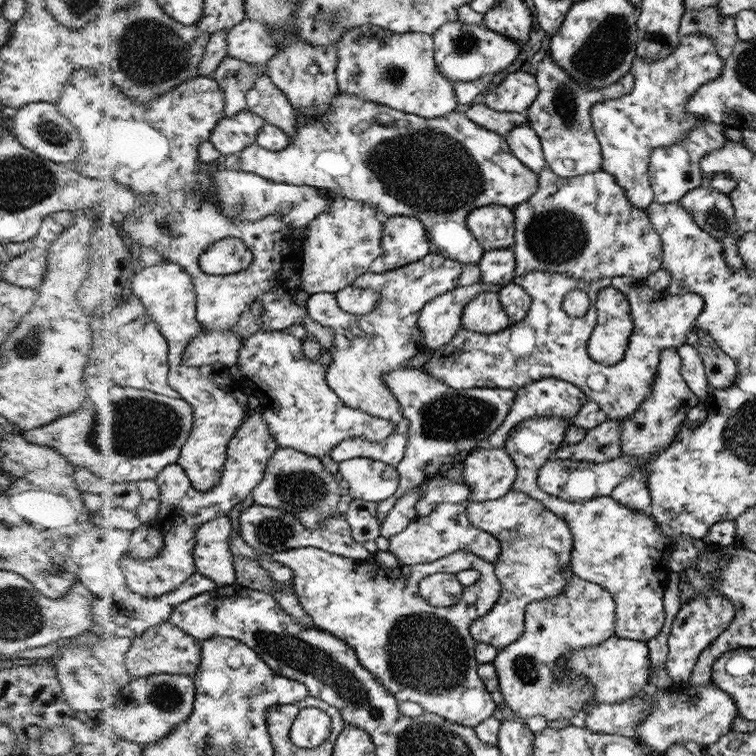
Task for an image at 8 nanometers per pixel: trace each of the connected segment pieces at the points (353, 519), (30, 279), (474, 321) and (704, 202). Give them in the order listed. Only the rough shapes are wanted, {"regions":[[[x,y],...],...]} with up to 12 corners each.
{"regions":[[[352,499],[346,512],[354,540],[381,535],[378,501]],[[30,245],[10,260],[3,280],[37,288],[47,274],[47,250]],[[496,292],[474,294],[462,327],[504,331],[512,322]],[[708,187],[679,202],[718,240],[738,232],[732,198]]]}

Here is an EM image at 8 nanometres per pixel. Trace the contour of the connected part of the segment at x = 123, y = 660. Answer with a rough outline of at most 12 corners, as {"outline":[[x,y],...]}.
{"outline":[[168,621],[115,654],[124,678],[199,674],[203,642]]}

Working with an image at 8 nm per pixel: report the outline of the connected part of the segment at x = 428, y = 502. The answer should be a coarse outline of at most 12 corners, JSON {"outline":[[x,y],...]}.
{"outline":[[437,476],[420,487],[416,514],[428,516],[442,501],[465,503],[470,487]]}

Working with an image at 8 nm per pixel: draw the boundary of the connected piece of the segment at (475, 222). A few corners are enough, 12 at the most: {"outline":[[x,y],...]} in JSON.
{"outline":[[491,205],[466,216],[485,252],[516,239],[512,208]]}

